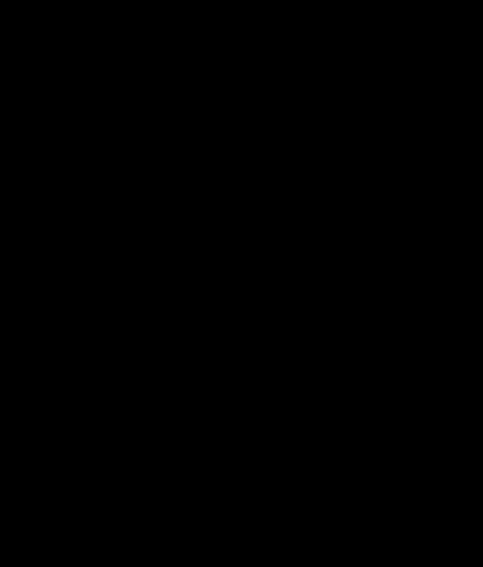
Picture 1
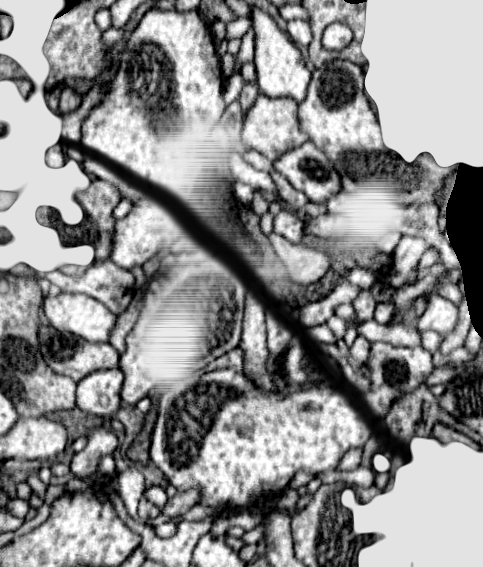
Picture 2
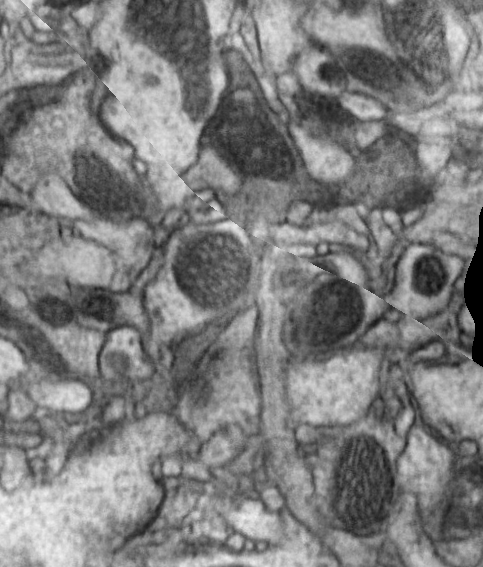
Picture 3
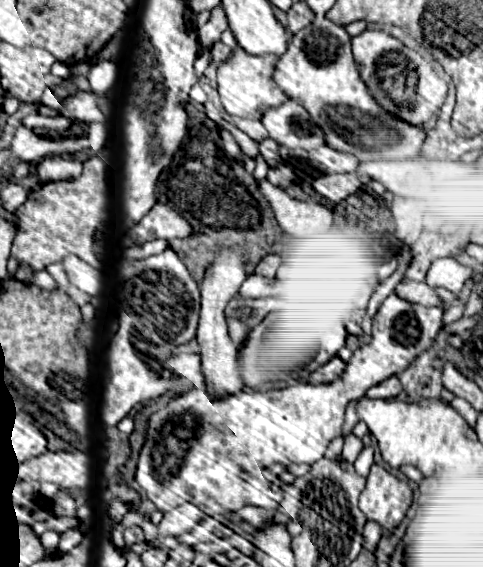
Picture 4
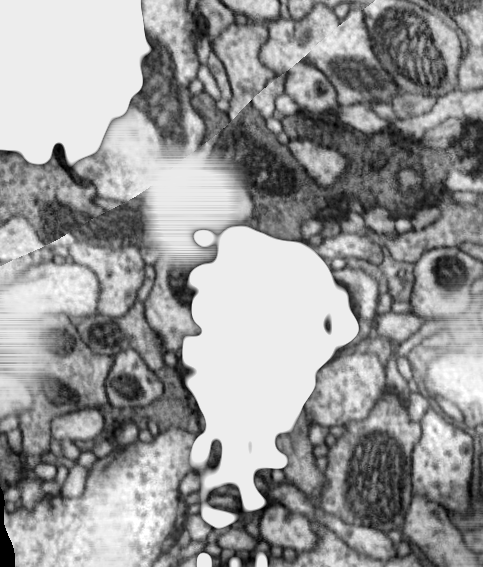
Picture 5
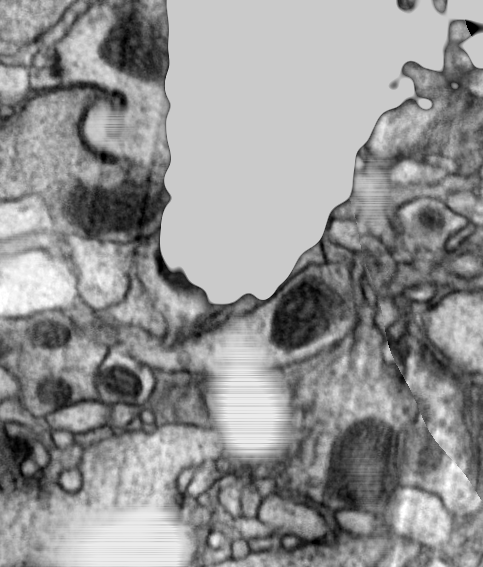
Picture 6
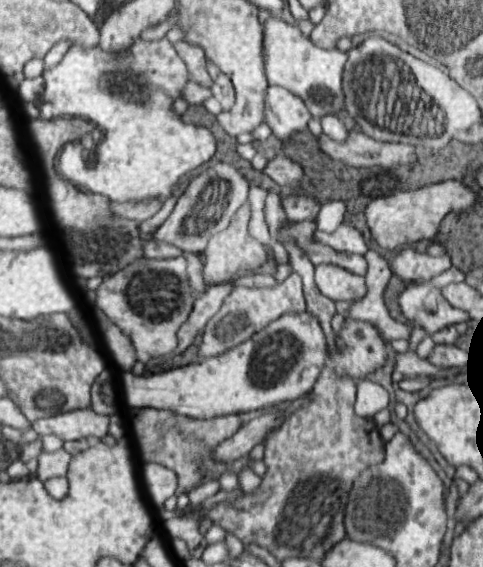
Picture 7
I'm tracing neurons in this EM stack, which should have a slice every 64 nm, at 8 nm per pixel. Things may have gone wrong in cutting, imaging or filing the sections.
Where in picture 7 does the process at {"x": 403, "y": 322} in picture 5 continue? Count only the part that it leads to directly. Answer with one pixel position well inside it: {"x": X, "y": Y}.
{"x": 407, "y": 365}

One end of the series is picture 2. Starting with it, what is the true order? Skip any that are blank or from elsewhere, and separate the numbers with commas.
2, 4, 3, 5, 6, 7

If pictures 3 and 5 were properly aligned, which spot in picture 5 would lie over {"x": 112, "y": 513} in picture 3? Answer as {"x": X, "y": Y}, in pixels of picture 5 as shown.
{"x": 136, "y": 536}

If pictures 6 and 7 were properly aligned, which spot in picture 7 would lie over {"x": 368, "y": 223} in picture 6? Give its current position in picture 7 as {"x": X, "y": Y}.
{"x": 365, "y": 309}

